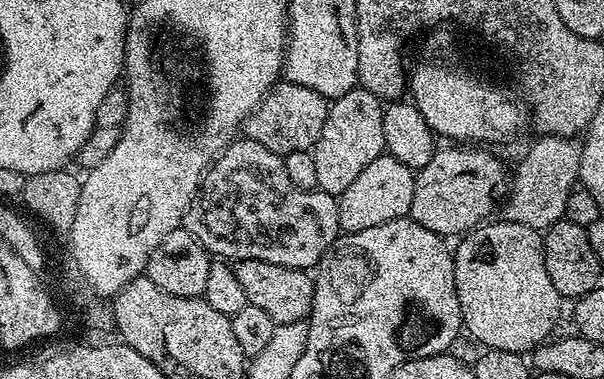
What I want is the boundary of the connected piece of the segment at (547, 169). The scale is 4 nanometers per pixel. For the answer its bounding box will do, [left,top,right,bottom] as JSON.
[502,134,582,232]

